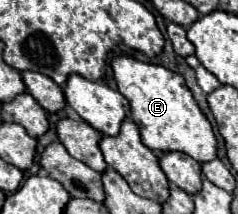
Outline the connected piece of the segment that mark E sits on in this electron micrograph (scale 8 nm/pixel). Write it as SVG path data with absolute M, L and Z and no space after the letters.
M127 55L113 57L111 69L117 91L129 101L129 117L139 127L141 141L151 151L181 151L199 163L217 157L217 139L213 127L197 107L191 91L185 87L185 79L179 73L173 73L161 65L137 61Z

